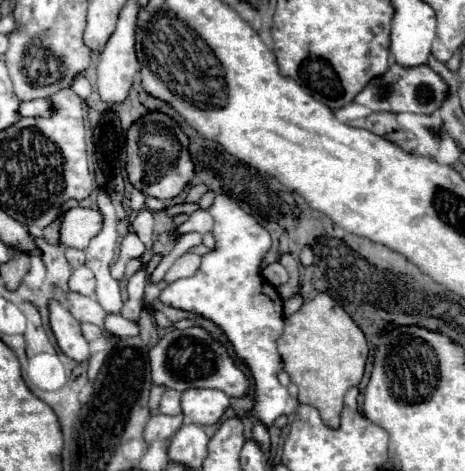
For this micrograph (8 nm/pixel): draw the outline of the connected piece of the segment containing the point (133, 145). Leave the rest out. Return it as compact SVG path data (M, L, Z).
M152 112L138 120L126 136L128 144L128 180L146 196L160 200L176 198L194 176L194 164L188 154L188 136L162 112Z

